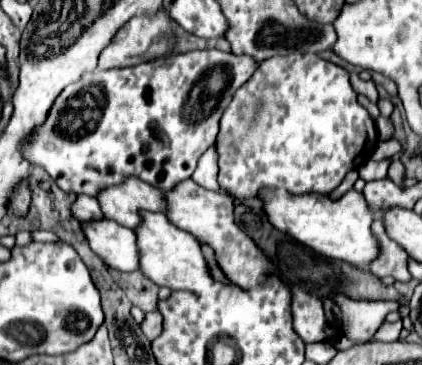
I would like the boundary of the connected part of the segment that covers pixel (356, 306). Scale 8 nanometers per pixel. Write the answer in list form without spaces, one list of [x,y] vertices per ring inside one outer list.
[[[329,294],[329,300],[333,300],[343,316],[341,328],[345,330],[345,336],[355,344],[369,342],[379,326],[383,324],[385,316],[393,310],[397,310],[395,302],[367,302],[367,300],[349,300],[347,296]]]

